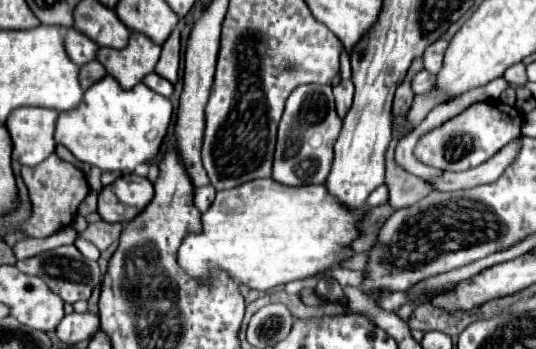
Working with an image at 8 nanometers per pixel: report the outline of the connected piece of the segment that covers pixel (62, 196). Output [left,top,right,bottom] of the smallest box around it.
[21,154,89,238]

